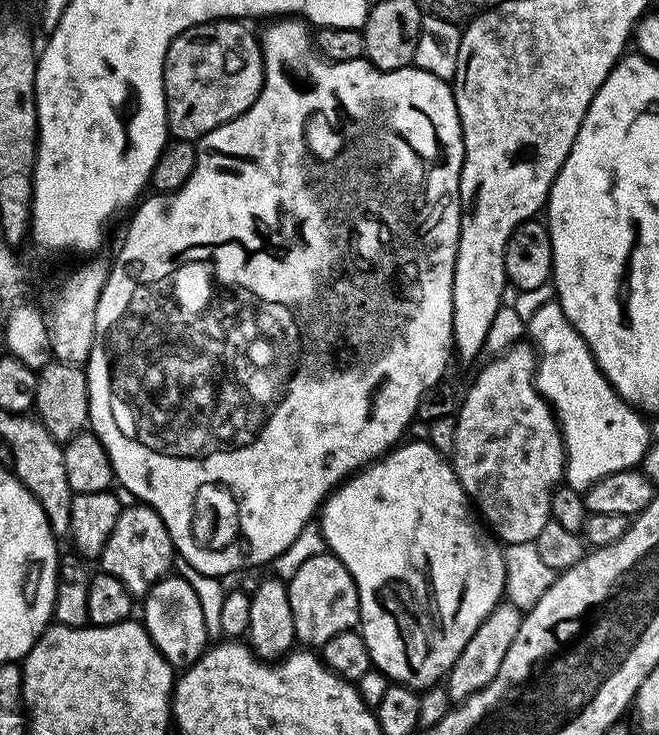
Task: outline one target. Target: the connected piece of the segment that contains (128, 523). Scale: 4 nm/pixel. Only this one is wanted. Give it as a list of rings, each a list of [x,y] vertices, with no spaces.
[[[139,502],[125,507],[114,525],[114,534],[110,534],[110,542],[106,542],[98,557],[98,564],[103,571],[118,578],[126,586],[126,590],[130,590],[133,598],[147,596],[148,591],[174,568],[172,539],[160,515],[147,504]]]

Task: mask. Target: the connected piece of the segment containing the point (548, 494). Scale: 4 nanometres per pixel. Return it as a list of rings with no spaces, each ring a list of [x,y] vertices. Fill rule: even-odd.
[[[531,343],[510,345],[477,374],[468,393],[465,396],[463,393],[455,415],[456,437],[450,463],[469,501],[474,502],[497,541],[505,545],[535,542],[543,527],[552,520],[552,493],[565,479],[564,436],[552,405],[537,388],[537,363],[538,353]]]

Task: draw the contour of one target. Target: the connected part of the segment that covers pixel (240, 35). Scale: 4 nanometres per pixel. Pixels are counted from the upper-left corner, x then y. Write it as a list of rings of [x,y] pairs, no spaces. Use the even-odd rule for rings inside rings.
[[[211,20],[205,24],[194,26],[182,34],[178,34],[178,38],[174,38],[174,42],[170,42],[168,53],[166,54],[166,62],[164,63],[164,97],[168,107],[168,127],[175,139],[189,140],[191,142],[199,141],[200,137],[207,134],[210,130],[214,130],[218,126],[238,118],[258,98],[258,94],[264,85],[264,55],[260,52],[260,42],[257,33],[255,31],[252,33],[248,27],[247,23],[239,20]]]

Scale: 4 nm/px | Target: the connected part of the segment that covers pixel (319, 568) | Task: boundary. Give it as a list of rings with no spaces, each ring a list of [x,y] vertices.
[[[327,551],[319,552],[299,568],[298,574],[294,574],[287,585],[290,610],[294,610],[294,630],[301,645],[312,650],[323,649],[334,634],[351,632],[359,625],[360,595],[354,578],[350,578],[350,570],[342,566],[337,556]]]

